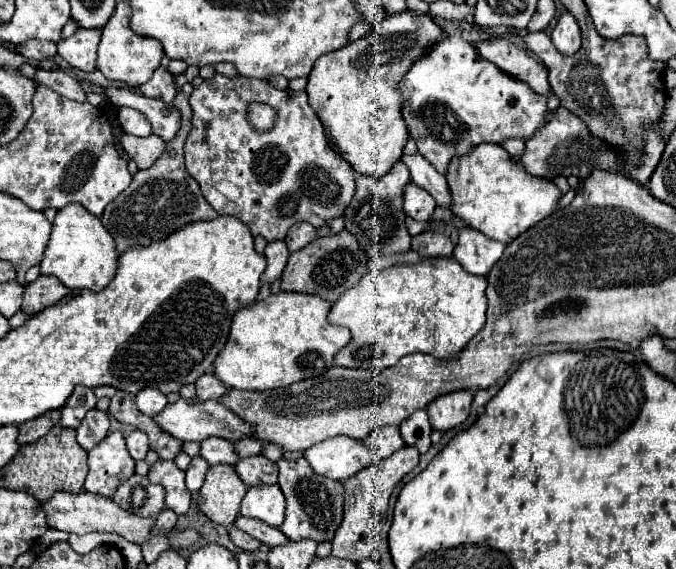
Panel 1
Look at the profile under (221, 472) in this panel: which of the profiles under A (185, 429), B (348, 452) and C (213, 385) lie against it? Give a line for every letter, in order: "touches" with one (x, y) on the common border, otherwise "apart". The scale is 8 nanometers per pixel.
A: apart
B: apart
C: apart

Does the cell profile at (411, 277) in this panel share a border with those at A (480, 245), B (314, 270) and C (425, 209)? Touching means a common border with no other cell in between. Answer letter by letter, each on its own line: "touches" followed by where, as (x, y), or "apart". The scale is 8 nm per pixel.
A: touches (464, 269)
B: touches (349, 288)
C: apart

